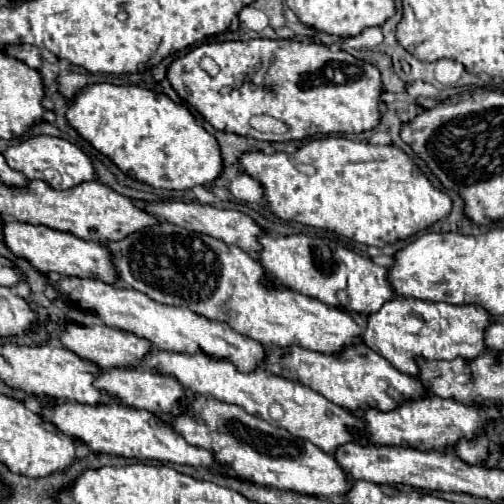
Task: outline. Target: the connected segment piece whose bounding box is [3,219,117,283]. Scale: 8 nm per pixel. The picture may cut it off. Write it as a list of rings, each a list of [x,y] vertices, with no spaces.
[[[13,219],[3,223],[3,241],[17,257],[27,259],[41,273],[93,277],[93,279],[101,279],[105,283],[113,283],[117,279],[117,273],[111,263],[111,255],[105,249],[105,245],[101,245],[101,243],[85,241],[85,239],[73,237],[71,233],[55,231],[55,229],[49,229],[43,225],[37,227],[37,225],[29,225],[29,223],[13,221]]]

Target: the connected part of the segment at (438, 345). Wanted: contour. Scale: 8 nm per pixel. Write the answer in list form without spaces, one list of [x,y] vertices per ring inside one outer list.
[[[393,297],[383,307],[367,315],[367,327],[361,333],[361,341],[385,357],[397,371],[405,375],[417,375],[413,357],[427,361],[453,361],[455,357],[473,359],[485,351],[483,333],[491,317],[477,305],[451,305],[451,303],[427,303],[411,297]]]

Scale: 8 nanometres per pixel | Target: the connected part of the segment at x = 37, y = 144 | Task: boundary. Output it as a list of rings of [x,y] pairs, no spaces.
[[[35,135],[25,141],[19,141],[17,145],[11,145],[3,151],[3,157],[7,165],[19,173],[23,173],[27,179],[43,179],[45,169],[57,169],[61,173],[61,189],[71,189],[83,181],[93,181],[95,179],[95,169],[89,161],[89,157],[77,149],[73,143],[51,137],[51,135]]]

